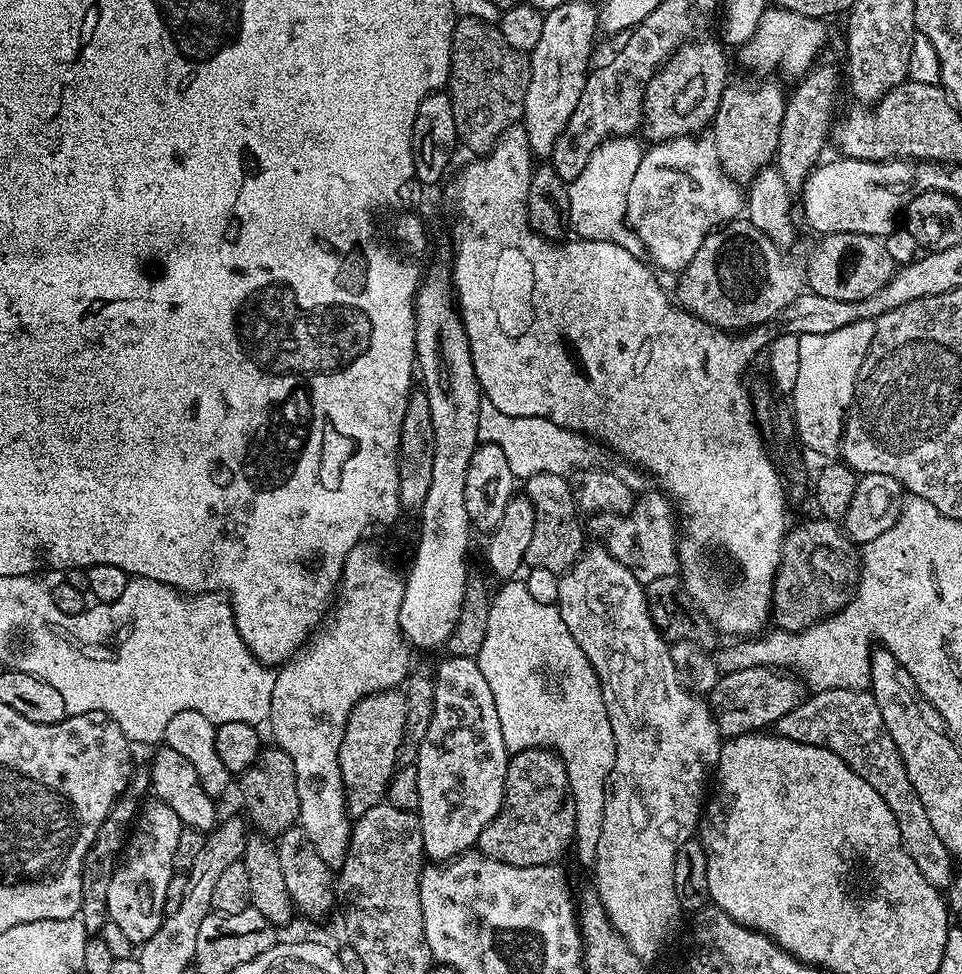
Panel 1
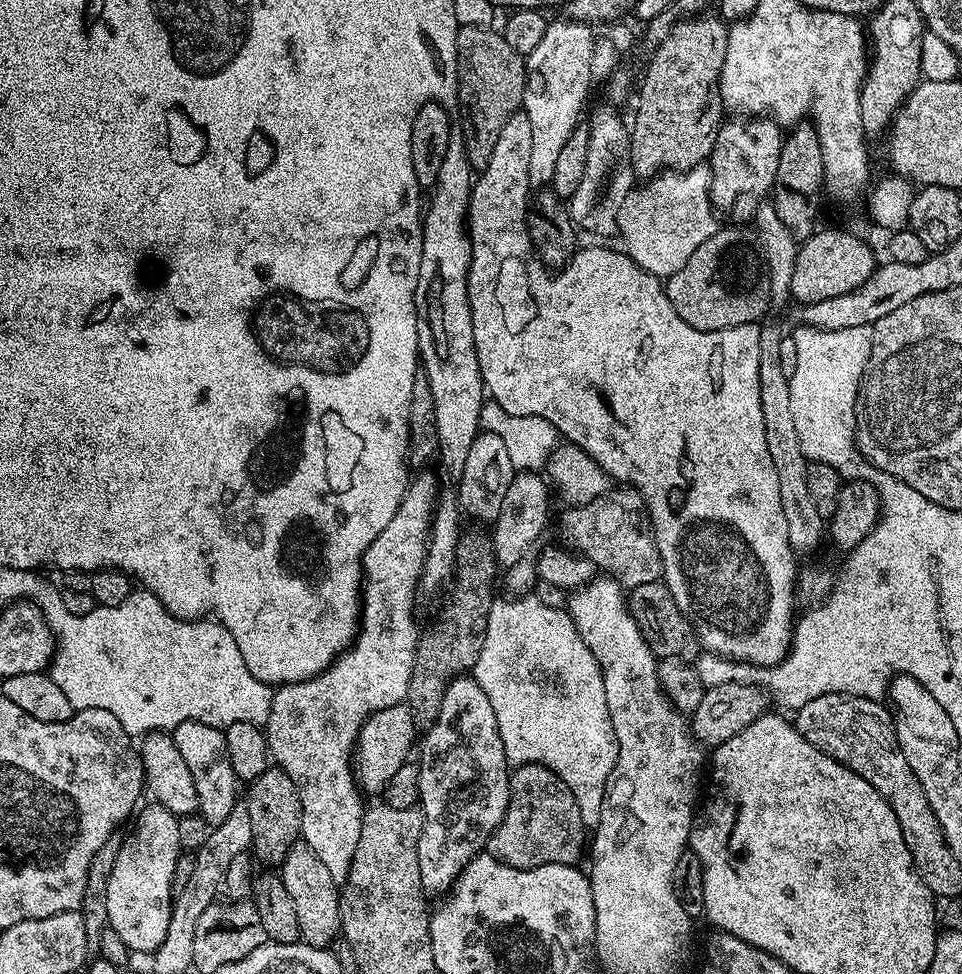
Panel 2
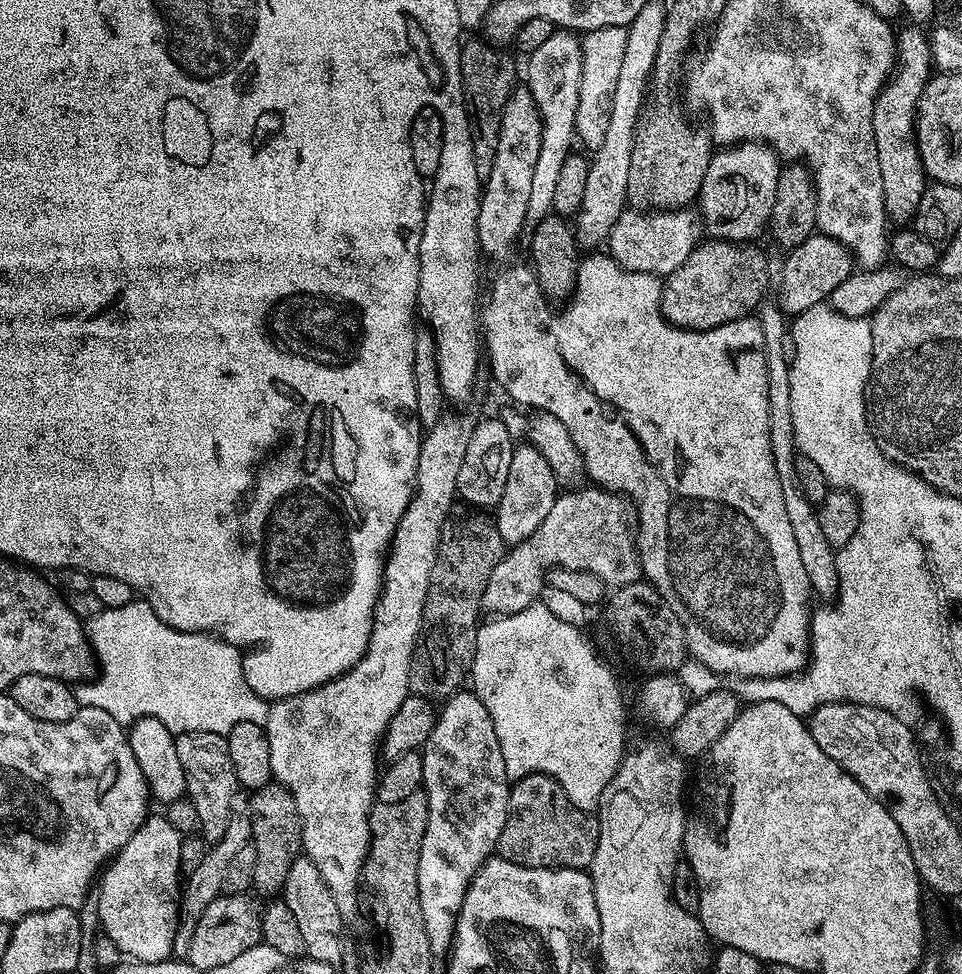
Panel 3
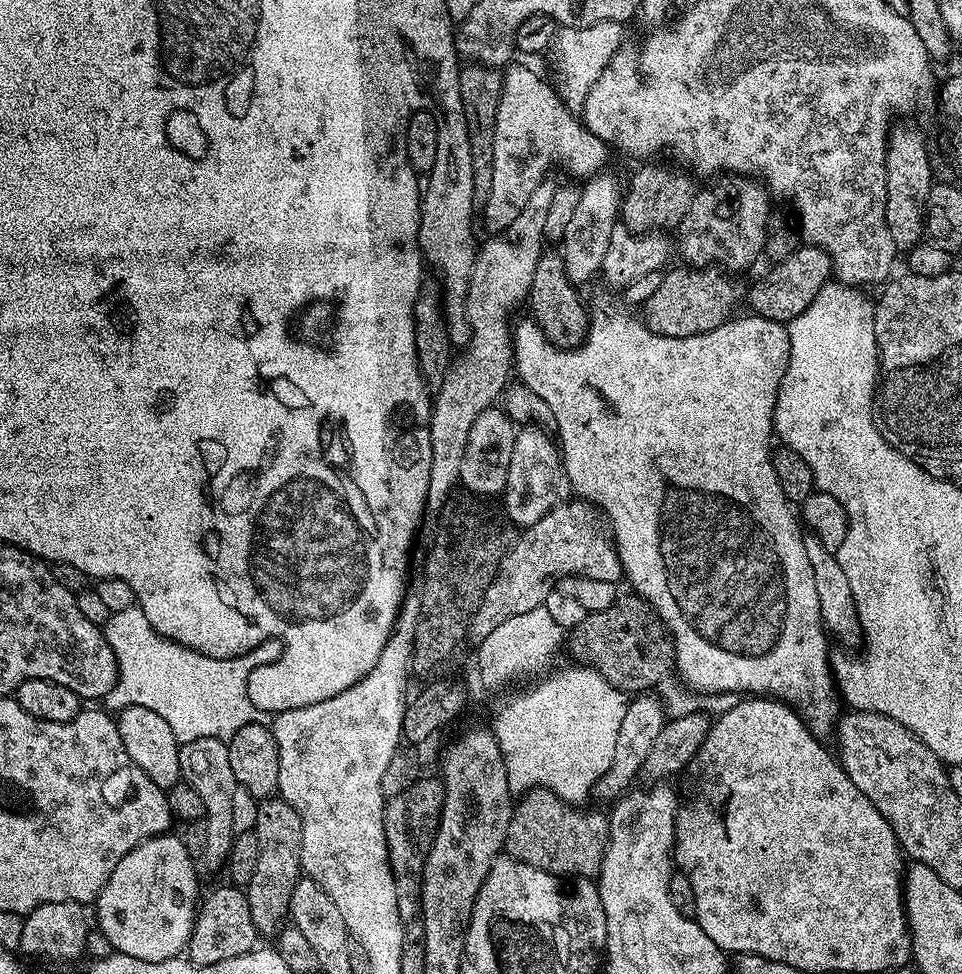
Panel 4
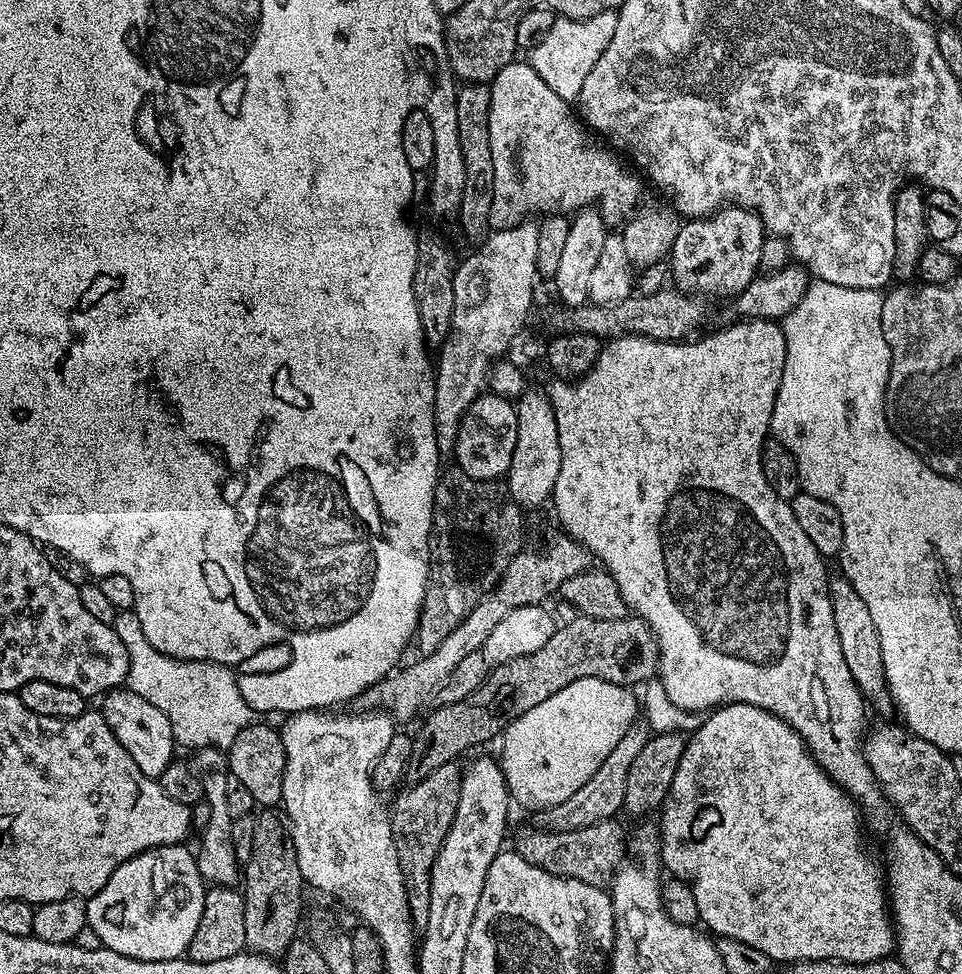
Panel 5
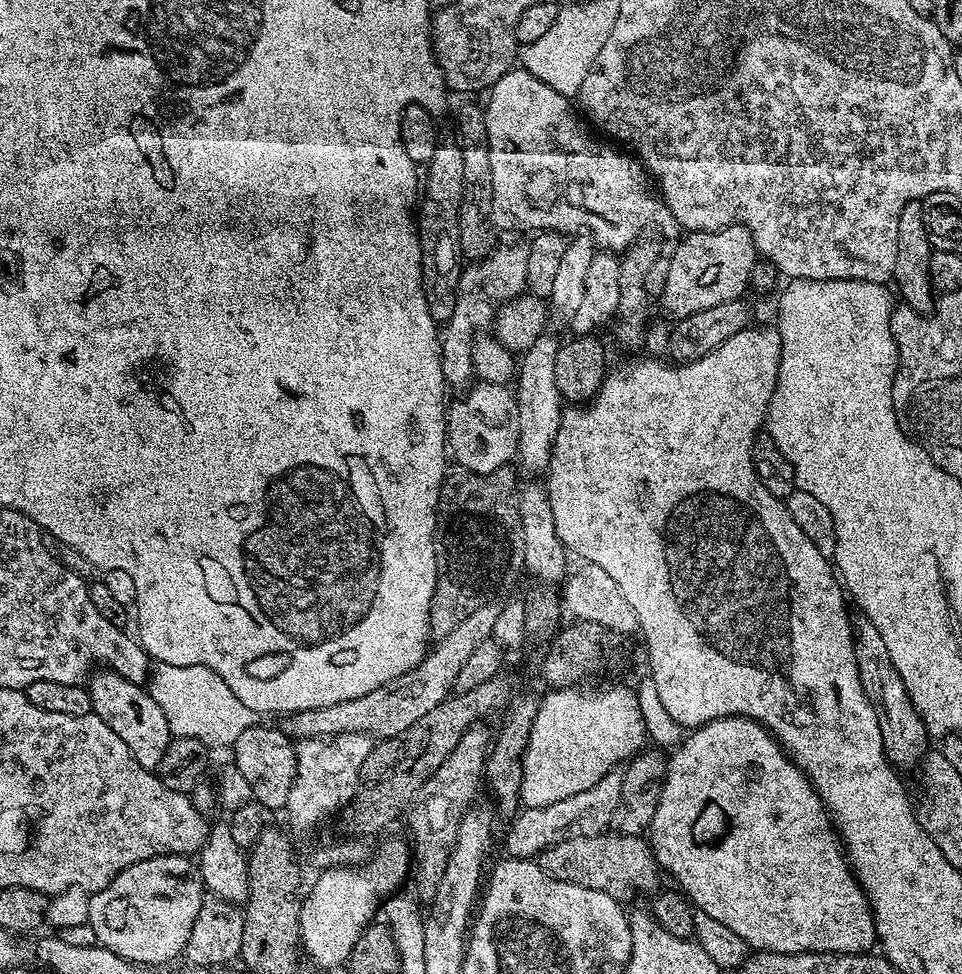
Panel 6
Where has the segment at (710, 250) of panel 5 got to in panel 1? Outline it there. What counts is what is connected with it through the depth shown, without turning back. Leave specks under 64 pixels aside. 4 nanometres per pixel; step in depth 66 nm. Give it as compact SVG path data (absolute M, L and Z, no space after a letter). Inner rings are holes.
M776 78L748 79L752 80L733 79L727 85L710 125L710 136L718 150L724 173L741 186L751 184L762 169L773 163L786 101L786 92L780 89Z

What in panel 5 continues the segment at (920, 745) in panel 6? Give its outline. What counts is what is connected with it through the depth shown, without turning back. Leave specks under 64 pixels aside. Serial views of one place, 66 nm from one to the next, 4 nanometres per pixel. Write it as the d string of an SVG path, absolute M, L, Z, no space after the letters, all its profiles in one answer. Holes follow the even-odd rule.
M842 574L833 575L829 579L828 593L830 606L834 610L834 626L838 630L838 640L842 642L842 658L846 658L846 666L850 666L850 674L860 687L860 695L884 715L881 717L891 717L888 715L893 715L894 705L882 666L882 642L878 642L878 630L874 630L870 609L866 602L862 602L862 598L858 598L858 590L854 590L854 586L850 586Z

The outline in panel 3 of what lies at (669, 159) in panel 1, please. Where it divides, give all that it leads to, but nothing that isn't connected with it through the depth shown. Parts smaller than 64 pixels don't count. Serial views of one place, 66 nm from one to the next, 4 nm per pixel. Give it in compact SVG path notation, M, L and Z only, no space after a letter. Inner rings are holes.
M687 207L675 210L626 210L610 230L606 241L607 251L627 272L646 271L666 278L678 270L682 262L686 262L688 255L698 247L699 236L702 236L697 213L688 211L692 210Z

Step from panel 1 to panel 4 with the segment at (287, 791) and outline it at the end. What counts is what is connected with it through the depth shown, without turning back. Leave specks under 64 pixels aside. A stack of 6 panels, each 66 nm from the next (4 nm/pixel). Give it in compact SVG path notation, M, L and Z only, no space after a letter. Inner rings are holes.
M279 798L259 801L254 831L260 843L260 849L258 850L258 867L255 868L254 878L250 878L246 889L250 902L250 918L254 918L254 926L261 937L272 938L285 923L288 916L288 903L294 894L294 886L302 878L300 812Z

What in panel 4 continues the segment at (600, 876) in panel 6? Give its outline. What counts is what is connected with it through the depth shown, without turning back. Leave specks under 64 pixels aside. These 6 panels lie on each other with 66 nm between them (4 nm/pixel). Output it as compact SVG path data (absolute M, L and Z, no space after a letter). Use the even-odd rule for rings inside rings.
M530 789L515 801L504 839L504 852L511 859L521 860L552 876L595 877L608 845L608 816L579 810L579 807L560 800L550 789Z

